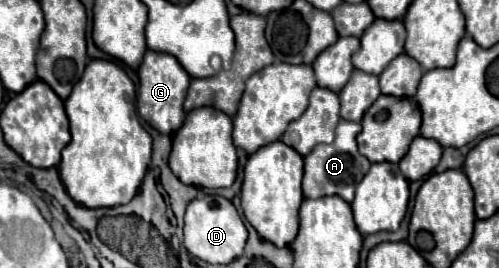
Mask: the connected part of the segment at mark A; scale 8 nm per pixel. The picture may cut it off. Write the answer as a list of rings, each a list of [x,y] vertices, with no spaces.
[[[341,119],[335,129],[335,141],[331,145],[319,143],[313,151],[305,157],[305,177],[303,177],[303,195],[309,199],[317,199],[323,195],[339,195],[347,203],[353,201],[353,193],[357,183],[365,177],[371,163],[365,159],[357,149],[357,133],[361,133],[361,123]]]

